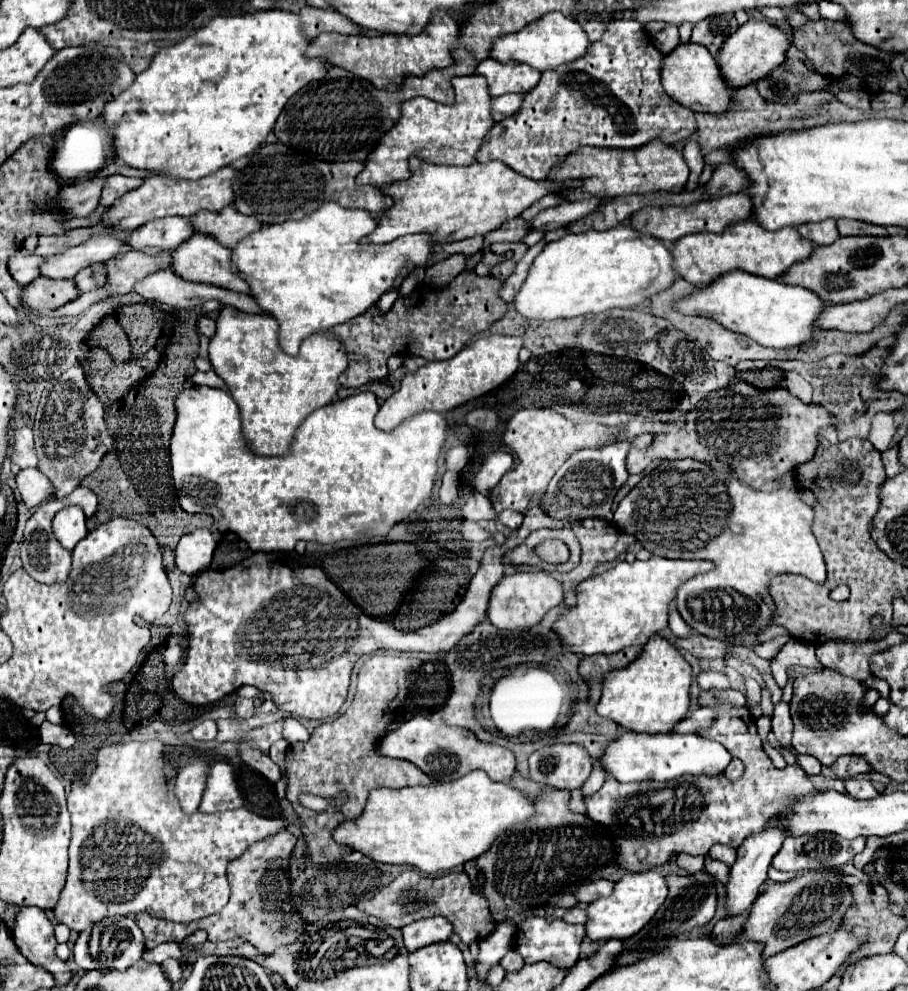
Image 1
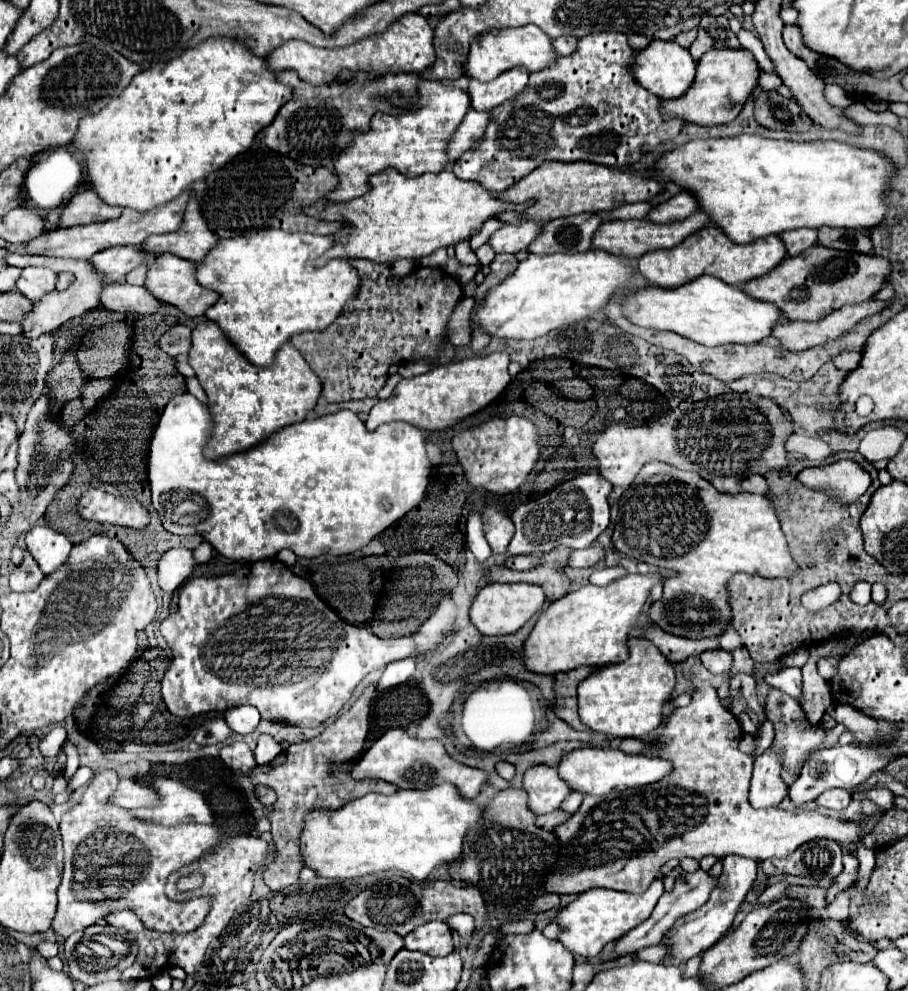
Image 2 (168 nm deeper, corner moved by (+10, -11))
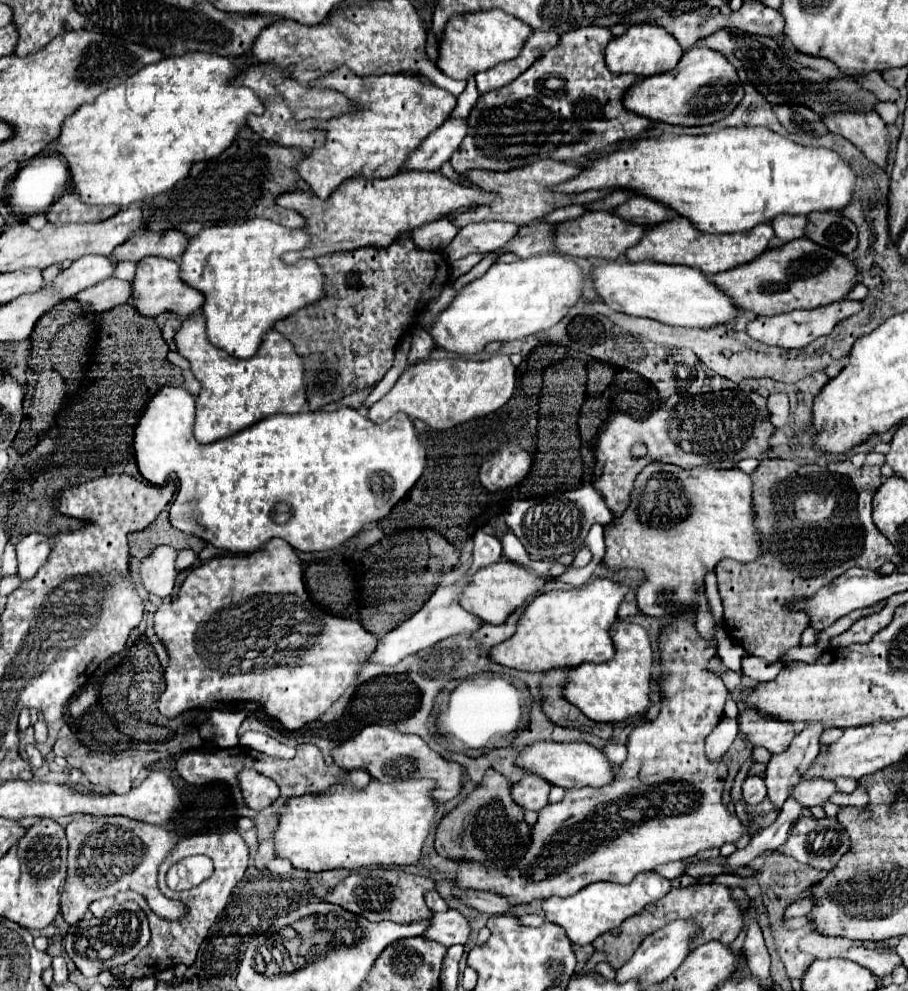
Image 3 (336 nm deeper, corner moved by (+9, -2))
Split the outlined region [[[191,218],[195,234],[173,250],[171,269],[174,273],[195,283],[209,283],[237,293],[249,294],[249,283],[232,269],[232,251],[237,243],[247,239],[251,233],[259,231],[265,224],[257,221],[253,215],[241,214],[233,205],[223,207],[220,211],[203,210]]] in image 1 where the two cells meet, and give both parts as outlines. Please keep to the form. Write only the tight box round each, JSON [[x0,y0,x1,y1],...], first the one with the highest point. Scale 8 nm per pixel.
[[191,205,265,249],[171,232,250,293]]

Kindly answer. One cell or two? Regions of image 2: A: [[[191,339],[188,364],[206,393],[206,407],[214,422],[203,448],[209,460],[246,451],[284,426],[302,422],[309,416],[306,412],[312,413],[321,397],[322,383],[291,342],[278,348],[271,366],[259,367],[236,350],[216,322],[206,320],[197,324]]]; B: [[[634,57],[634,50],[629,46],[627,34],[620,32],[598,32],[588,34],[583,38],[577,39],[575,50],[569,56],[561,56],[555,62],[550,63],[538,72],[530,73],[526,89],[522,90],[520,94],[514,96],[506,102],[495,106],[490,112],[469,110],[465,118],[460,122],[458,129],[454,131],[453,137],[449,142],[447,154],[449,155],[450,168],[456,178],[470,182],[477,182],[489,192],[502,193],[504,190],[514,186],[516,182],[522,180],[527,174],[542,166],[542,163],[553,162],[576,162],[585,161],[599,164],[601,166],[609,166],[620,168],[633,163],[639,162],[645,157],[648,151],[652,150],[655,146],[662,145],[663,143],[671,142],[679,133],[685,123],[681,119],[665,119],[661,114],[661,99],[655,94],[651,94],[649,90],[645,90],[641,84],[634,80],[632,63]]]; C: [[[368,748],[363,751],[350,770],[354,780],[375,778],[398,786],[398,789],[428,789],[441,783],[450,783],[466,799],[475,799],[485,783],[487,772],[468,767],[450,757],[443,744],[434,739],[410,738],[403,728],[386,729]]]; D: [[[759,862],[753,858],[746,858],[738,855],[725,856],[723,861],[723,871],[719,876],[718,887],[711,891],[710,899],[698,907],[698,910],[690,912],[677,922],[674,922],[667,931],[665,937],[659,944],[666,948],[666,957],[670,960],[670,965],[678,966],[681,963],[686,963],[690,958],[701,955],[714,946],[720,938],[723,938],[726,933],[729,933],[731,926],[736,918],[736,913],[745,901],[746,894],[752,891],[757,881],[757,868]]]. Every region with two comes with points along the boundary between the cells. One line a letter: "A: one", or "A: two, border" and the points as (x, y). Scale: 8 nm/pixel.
A: one
B: two, border (489, 112), (484, 132), (469, 149), (451, 163)
C: one
D: one

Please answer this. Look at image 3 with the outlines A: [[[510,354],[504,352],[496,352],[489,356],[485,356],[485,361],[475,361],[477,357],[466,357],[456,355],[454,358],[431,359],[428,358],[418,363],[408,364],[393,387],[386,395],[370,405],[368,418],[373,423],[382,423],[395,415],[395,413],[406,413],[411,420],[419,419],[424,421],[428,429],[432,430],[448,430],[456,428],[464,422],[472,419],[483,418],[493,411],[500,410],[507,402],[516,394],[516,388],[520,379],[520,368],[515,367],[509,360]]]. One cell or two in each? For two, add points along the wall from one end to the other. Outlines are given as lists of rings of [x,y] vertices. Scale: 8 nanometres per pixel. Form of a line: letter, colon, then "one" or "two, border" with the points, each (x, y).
A: one

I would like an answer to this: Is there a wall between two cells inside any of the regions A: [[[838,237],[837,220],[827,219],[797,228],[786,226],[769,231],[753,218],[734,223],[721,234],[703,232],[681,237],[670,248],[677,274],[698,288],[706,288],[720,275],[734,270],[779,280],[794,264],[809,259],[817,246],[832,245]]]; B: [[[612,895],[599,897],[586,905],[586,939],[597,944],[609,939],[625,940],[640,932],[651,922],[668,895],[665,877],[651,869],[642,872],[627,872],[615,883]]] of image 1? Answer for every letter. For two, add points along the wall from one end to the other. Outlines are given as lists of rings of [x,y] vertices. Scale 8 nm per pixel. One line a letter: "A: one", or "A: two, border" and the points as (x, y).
A: two, border (797, 228), (803, 236), (817, 245)
B: one

